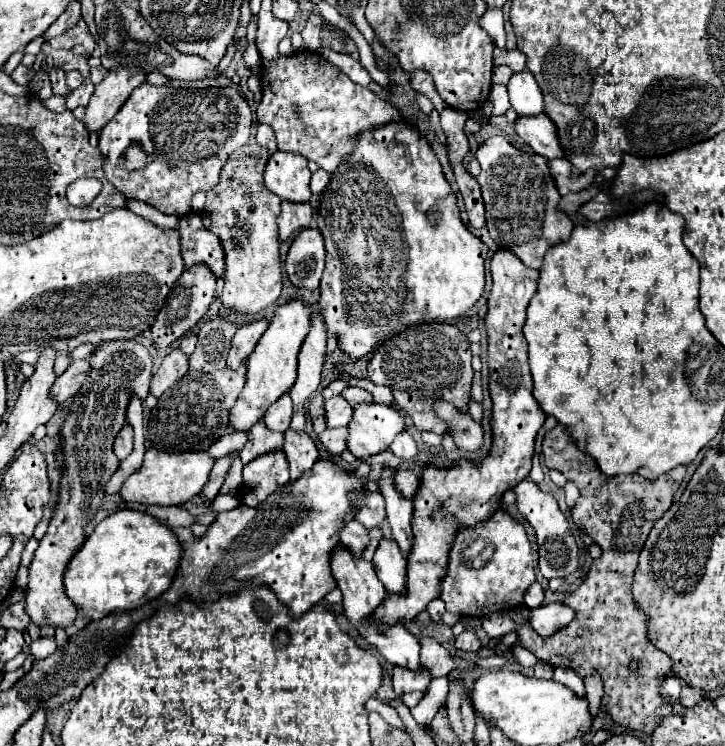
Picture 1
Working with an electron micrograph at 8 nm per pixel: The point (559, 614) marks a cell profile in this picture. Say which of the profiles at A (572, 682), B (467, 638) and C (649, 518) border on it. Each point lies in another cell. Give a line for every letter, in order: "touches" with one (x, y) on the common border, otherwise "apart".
A: apart
B: apart
C: touches (559, 629)

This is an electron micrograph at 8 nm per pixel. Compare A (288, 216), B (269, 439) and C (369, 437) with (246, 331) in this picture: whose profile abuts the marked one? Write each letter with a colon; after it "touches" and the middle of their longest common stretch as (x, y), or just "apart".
A: apart
B: apart
C: apart

